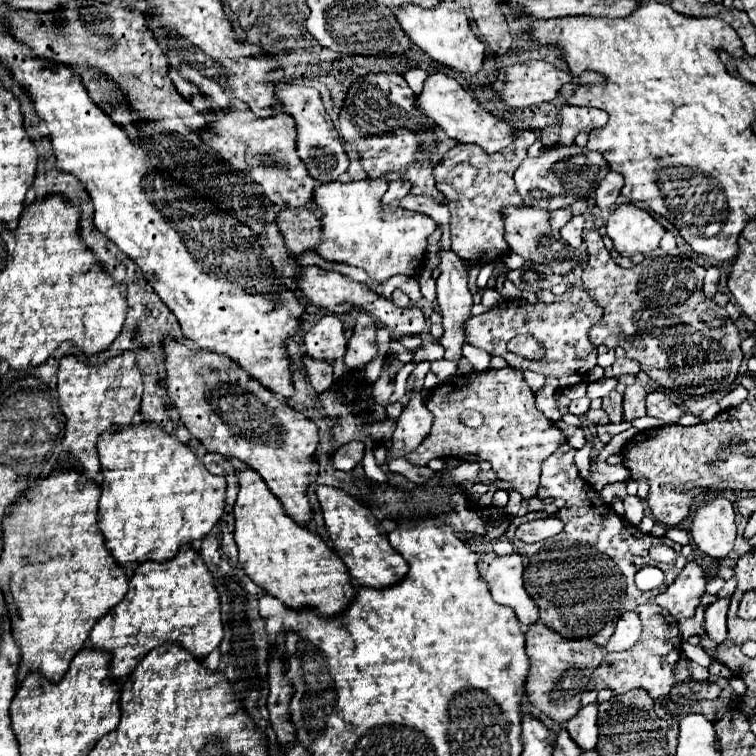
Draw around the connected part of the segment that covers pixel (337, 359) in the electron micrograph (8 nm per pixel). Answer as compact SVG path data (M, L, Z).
M336 315L320 317L310 333L304 337L308 355L318 361L334 361L334 381L340 381L350 373L344 363L348 339L344 337L342 321Z

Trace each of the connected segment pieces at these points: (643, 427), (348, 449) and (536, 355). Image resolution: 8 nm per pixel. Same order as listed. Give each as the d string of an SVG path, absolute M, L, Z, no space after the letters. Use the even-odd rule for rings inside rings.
M647 415L632 422L632 426L639 431L647 431L648 429L654 429L663 425L664 424L659 419Z
M350 441L334 453L332 463L340 471L352 471L356 465L362 463L362 457L364 457L364 443L362 441Z
M518 335L508 343L508 351L518 351L520 357L526 357L530 361L538 361L544 357L544 347L530 335Z

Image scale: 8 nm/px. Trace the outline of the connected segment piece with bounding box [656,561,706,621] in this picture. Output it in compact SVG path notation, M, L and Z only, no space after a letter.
M690 561L674 579L674 583L668 585L668 589L656 597L656 603L664 607L670 615L674 615L678 621L688 619L694 617L694 611L700 605L700 597L704 595L704 589L704 573L694 561Z

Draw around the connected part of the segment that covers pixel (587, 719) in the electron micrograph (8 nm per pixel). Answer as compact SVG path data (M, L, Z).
M586 705L582 707L564 727L570 733L572 741L582 749L590 751L598 743L598 725L596 725L596 713L598 705Z

